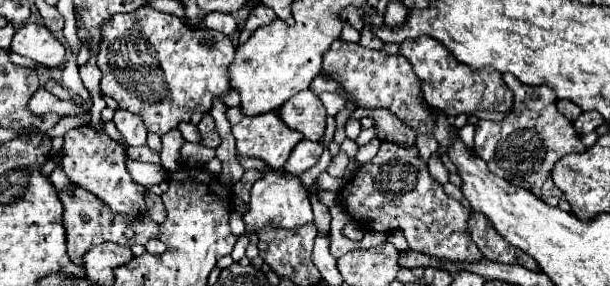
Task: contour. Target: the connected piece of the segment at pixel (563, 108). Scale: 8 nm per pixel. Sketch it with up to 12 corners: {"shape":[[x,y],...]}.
{"shape":[[559,101],[557,107],[569,121],[581,115],[575,103]]}

